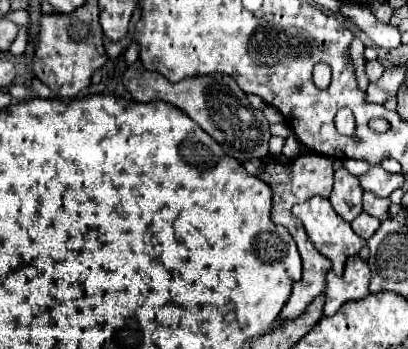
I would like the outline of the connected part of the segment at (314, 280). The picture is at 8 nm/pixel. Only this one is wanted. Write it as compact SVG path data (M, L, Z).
M298 217L286 219L284 227L294 237L298 251L302 255L302 265L304 265L302 279L292 287L292 295L282 309L282 313L286 313L286 321L288 321L288 319L296 319L304 311L304 305L308 305L314 297L318 297L324 291L324 275L330 269L330 265L328 265L328 259L324 255L320 255L316 251L316 247L308 241Z

